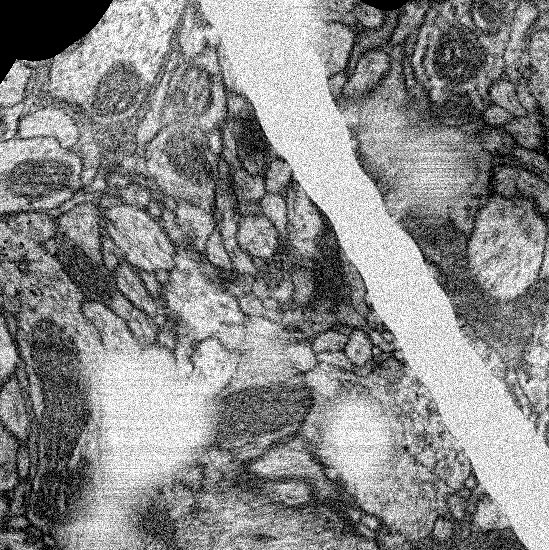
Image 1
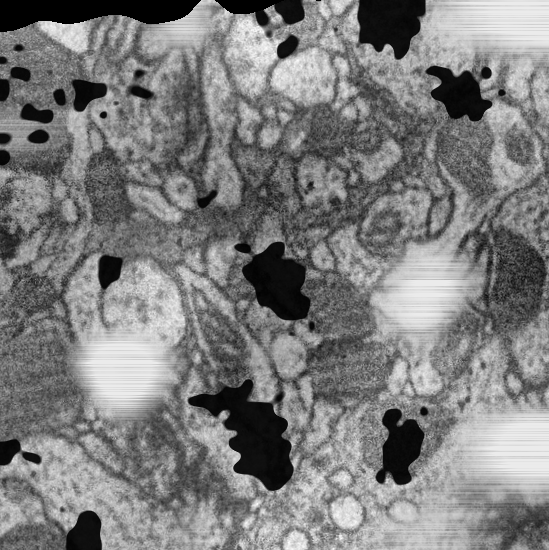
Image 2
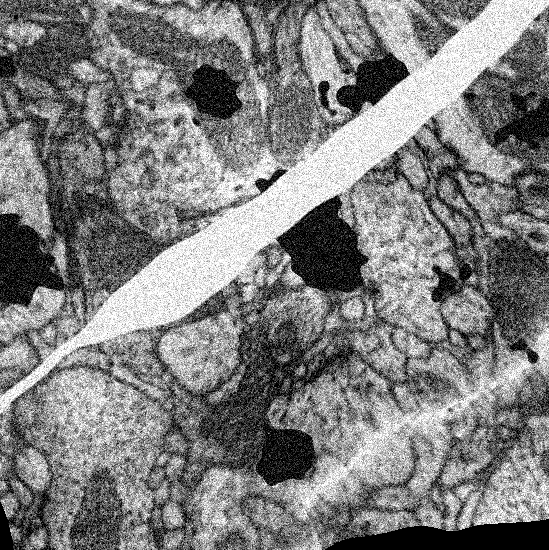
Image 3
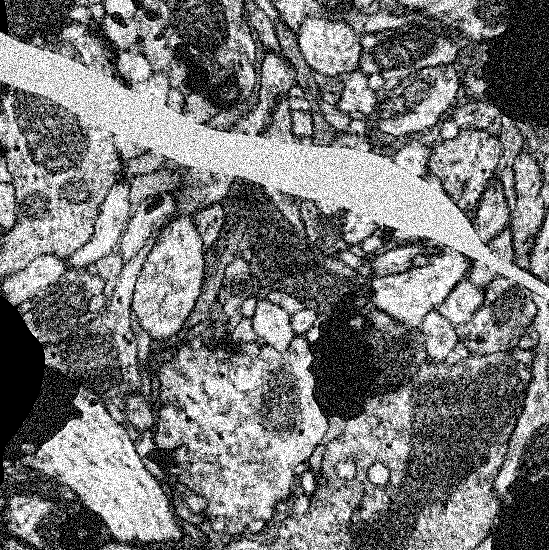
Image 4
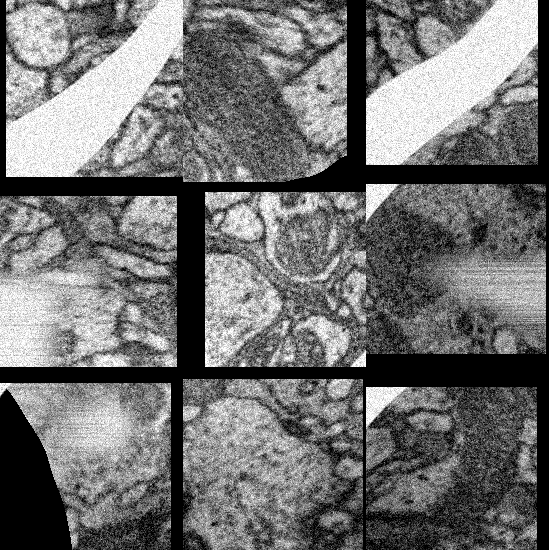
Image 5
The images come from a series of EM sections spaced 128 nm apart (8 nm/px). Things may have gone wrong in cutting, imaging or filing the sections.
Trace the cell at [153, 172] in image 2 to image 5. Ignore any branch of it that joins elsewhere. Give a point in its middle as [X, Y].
[23, 242]

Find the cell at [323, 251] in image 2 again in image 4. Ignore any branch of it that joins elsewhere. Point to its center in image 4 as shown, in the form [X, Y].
[358, 225]

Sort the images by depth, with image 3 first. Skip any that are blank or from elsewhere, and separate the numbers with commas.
3, 1, 4, 5, 2

